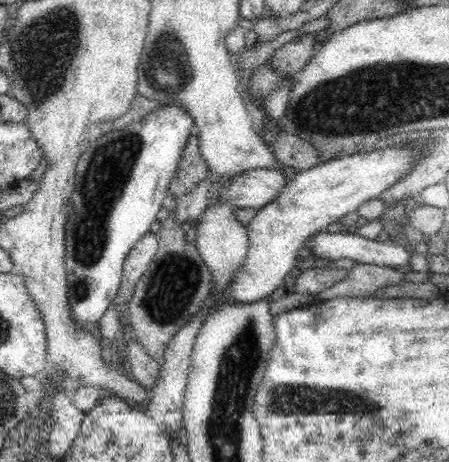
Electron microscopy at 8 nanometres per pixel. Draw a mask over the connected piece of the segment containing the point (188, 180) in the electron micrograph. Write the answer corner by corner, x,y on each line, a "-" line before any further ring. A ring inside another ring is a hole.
197,136
188,138
182,158
177,166
175,177
169,186
169,194
176,202
184,195
191,193
204,179
208,178
208,169
198,151

